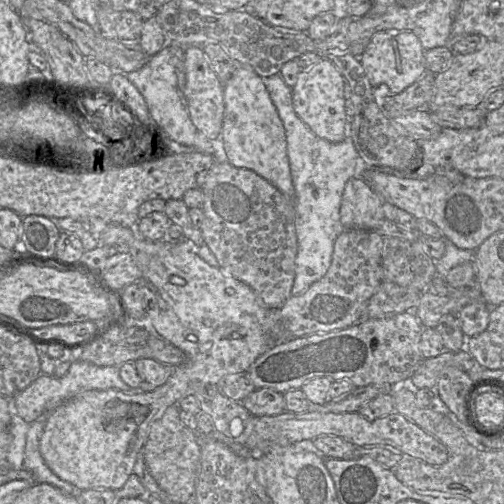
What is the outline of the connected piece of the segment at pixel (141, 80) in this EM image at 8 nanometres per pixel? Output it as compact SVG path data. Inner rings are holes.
M166 45L140 69L125 74L143 95L152 123L156 126L154 135L166 137L175 150L198 150L213 155L213 141L196 128L179 96L178 79L172 63L170 45Z

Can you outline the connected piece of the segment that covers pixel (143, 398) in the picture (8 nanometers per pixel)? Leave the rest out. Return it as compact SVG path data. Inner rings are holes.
M185 362L174 367L174 371L172 375L168 378L168 380L157 389L150 391L150 392L141 392L135 395L130 395L124 393L117 389L107 389L107 390L88 390L82 393L77 394L70 400L66 401L65 403L61 404L54 410L52 410L46 419L44 431L40 439L40 446L39 450L41 456L43 457L44 461L48 465L48 467L62 480L72 484L79 490L90 490L90 489L110 489L113 491L119 491L131 474L133 474L133 469L135 463L137 461L137 457L141 452L149 433L149 428L151 423L159 418L163 412L171 405L178 405L176 404L176 391L180 385L180 381L185 373Z

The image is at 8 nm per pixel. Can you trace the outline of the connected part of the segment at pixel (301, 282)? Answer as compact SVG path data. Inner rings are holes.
M280 73L264 78L265 86L271 100L284 124L287 142L287 154L291 177L295 191L294 204L296 208L296 235L298 250L295 259L295 280L292 295L304 293L314 282L325 276L332 262L336 239L346 230L340 219L340 207L346 183L354 176L362 176L367 169L359 156L353 141L346 137L340 142L330 142L317 136L296 114L292 101L292 88L287 86Z

